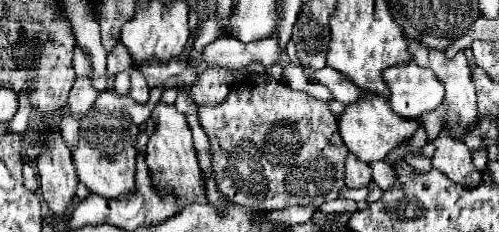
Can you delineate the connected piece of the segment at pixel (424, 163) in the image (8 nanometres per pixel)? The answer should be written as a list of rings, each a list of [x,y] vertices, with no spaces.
[[[407,152],[405,154],[405,162],[409,164],[409,166],[413,166],[415,170],[419,170],[419,172],[429,172],[433,166],[431,166],[431,158],[425,158],[425,156],[415,156],[413,152]]]

